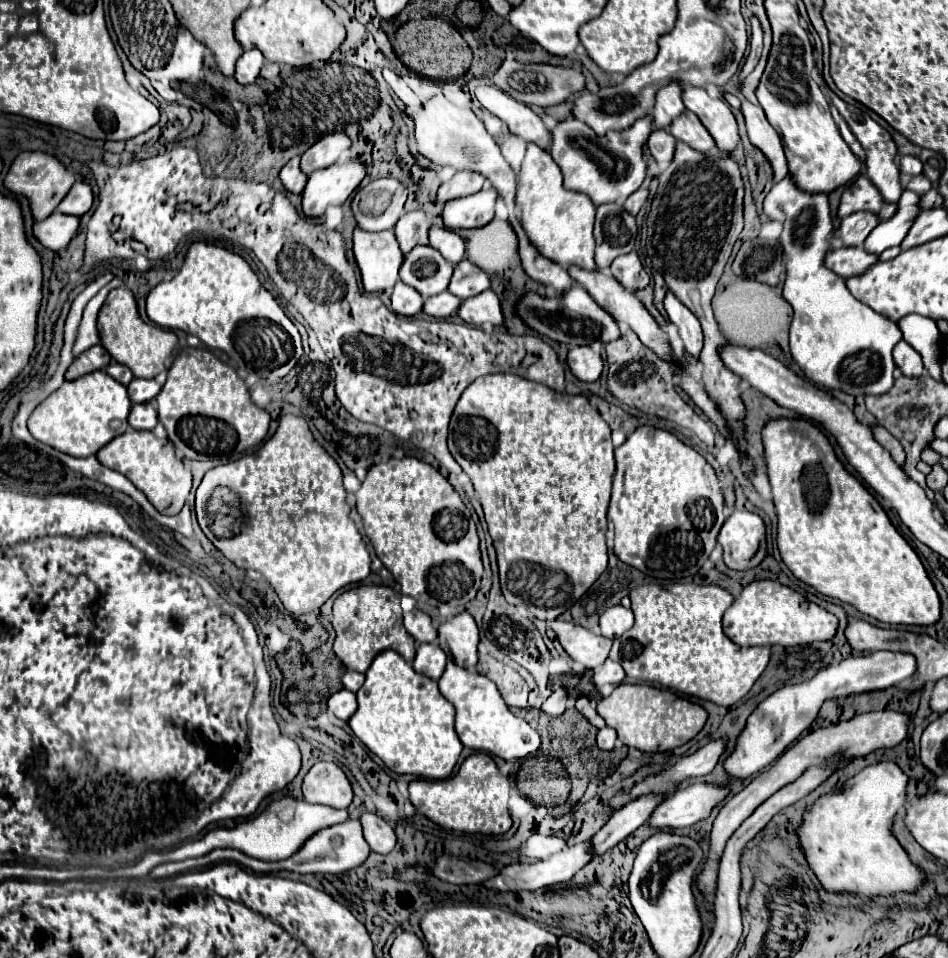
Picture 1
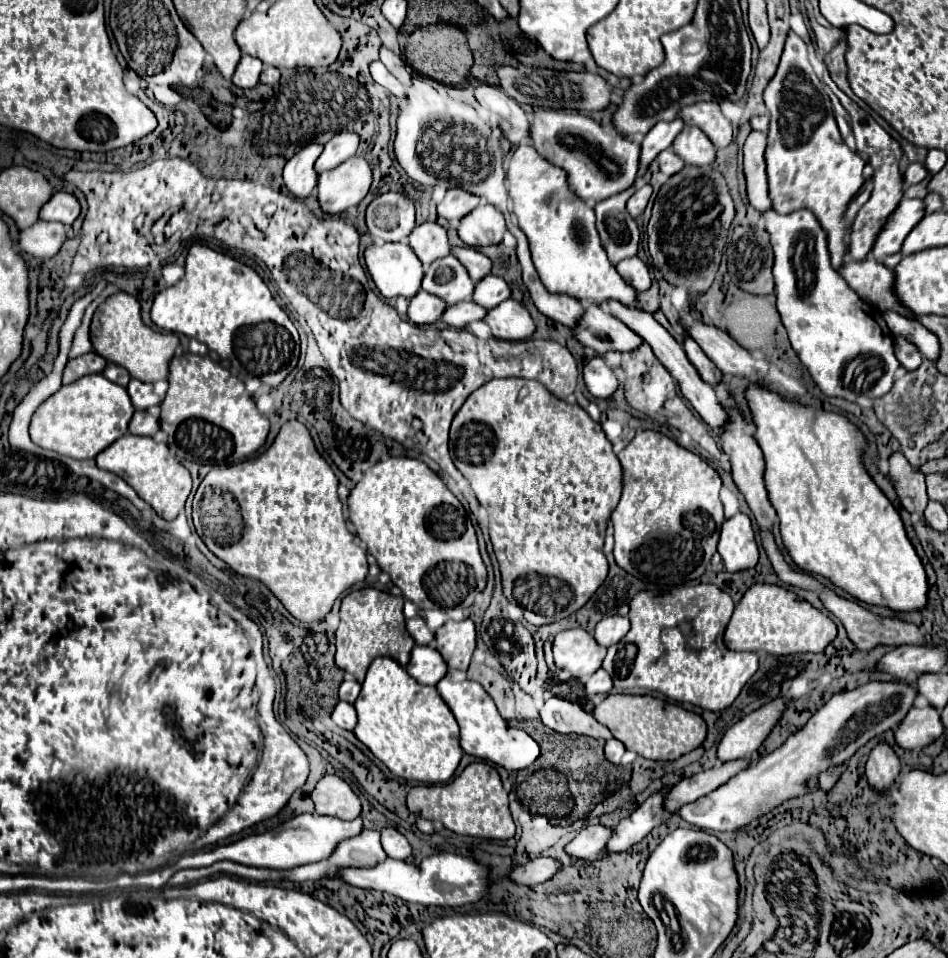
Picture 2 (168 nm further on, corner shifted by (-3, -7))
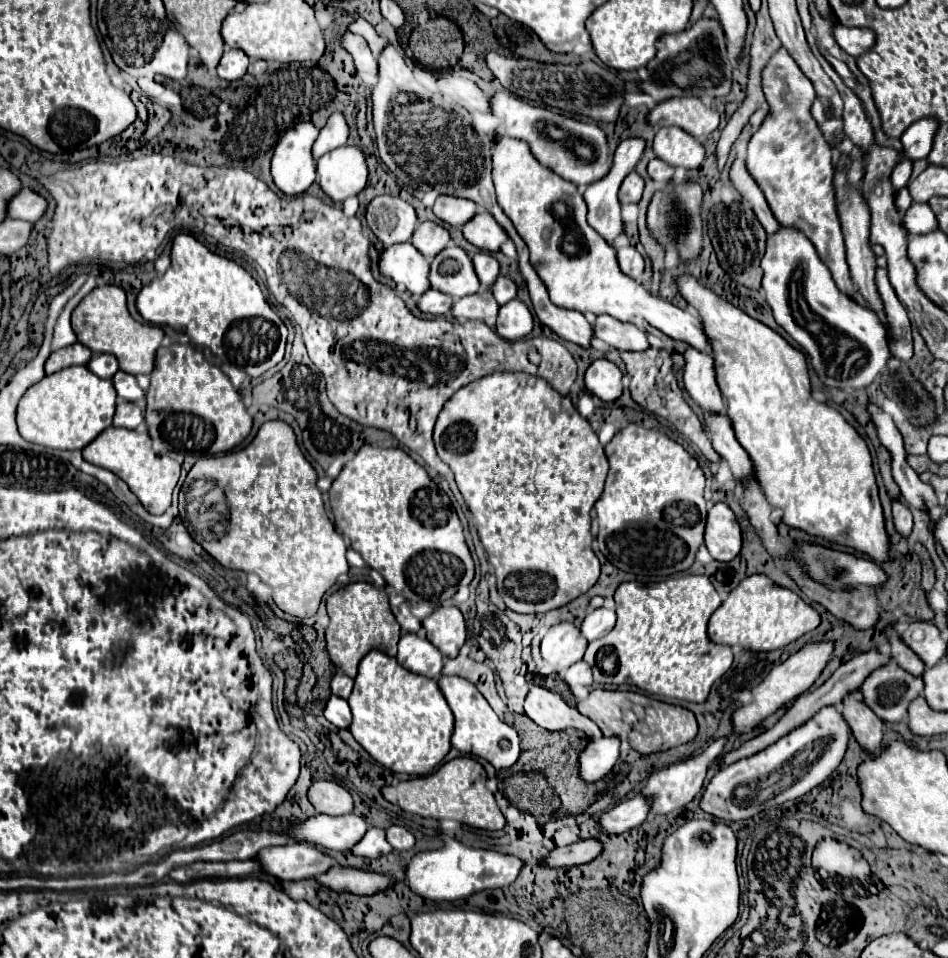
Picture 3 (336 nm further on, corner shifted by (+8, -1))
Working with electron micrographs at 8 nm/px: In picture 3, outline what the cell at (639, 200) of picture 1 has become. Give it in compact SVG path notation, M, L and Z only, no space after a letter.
M632 171L624 181L622 181L622 187L620 187L620 203L638 203L642 199L642 191L644 191L644 179Z

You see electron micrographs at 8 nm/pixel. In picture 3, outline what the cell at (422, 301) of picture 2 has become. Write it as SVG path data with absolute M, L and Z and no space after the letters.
M430 289L424 293L424 297L420 299L418 307L422 309L422 313L430 313L430 315L446 315L452 309L452 299L436 289Z

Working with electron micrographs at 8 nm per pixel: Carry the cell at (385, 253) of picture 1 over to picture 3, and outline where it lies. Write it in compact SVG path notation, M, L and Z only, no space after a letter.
M412 243L386 247L380 257L380 271L390 275L398 285L404 285L410 297L420 299L430 289L428 281L430 259L426 259Z

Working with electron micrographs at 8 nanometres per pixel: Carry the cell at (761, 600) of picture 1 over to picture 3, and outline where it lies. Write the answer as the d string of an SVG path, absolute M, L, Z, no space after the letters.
M750 575L730 591L728 599L712 613L708 637L720 645L740 645L750 651L774 651L796 641L820 625L818 611L796 593L776 585L766 575Z

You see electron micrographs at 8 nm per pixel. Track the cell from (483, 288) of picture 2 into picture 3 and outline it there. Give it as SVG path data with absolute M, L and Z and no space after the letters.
M498 277L498 281L494 283L494 287L492 287L492 293L494 293L494 297L496 297L496 301L500 303L500 305L506 305L508 301L512 301L512 299L516 299L516 295L518 295L518 287L516 287L516 283L510 279L510 277Z

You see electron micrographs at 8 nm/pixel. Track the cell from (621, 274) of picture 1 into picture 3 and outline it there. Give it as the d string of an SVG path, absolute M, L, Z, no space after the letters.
M634 247L618 249L618 263L620 263L620 269L632 279L638 279L638 275L644 271L644 259Z

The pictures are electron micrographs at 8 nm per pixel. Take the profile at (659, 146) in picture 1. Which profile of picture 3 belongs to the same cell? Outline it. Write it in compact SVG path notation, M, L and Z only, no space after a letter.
M652 159L648 163L648 175L656 181L656 183L668 183L674 177L674 167L660 161L660 159Z

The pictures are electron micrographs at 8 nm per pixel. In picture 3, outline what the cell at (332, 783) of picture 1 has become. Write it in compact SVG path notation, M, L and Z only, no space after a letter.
M316 781L308 791L308 799L324 815L346 815L352 811L352 795L334 781Z

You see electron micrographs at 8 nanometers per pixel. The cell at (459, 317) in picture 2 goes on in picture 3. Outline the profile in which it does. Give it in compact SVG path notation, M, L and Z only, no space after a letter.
M482 289L474 295L468 295L468 297L454 301L452 315L456 319L478 319L478 321L484 321L490 327L494 327L496 317L498 317L498 309L500 309L500 305L492 297L492 291Z

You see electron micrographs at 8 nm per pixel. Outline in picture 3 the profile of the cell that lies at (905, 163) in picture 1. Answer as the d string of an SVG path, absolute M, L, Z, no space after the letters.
M904 157L892 171L892 185L896 189L906 187L910 181L910 175L912 175L912 161L908 161L908 157Z

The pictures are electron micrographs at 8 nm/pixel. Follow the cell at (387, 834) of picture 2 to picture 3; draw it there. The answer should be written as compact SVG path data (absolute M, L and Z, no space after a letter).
M392 825L392 827L386 831L386 837L388 837L390 845L392 845L396 851L412 849L412 847L414 847L414 843L416 843L414 835L412 835L408 829L400 827L400 825Z

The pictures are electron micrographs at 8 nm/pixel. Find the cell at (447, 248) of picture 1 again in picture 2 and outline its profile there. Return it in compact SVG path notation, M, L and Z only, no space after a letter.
M451 247L451 255L455 255L463 263L463 267L467 269L475 283L481 281L491 271L491 259L471 247Z

